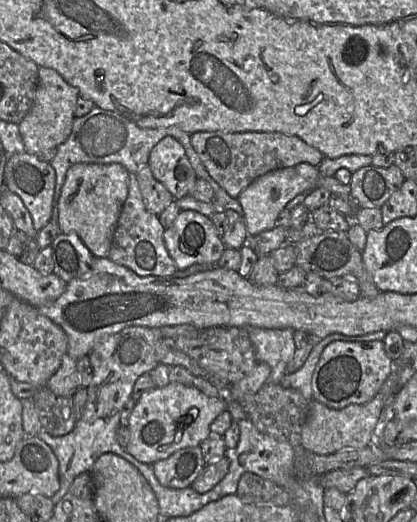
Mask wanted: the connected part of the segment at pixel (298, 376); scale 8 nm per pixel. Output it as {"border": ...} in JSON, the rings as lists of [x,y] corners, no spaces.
{"border":[[[378,331],[362,336],[346,336],[343,334],[331,334],[324,337],[316,344],[310,352],[304,365],[294,373],[286,373],[280,384],[284,388],[293,388],[298,390],[303,397],[312,401],[312,376],[320,359],[320,356],[325,347],[333,341],[344,341],[344,342],[368,342],[368,341],[383,341],[388,332]]]}

